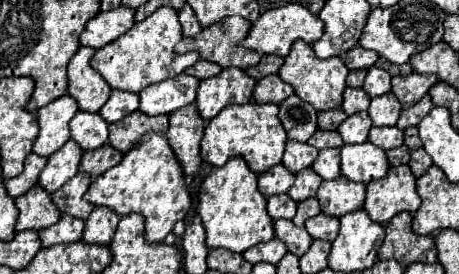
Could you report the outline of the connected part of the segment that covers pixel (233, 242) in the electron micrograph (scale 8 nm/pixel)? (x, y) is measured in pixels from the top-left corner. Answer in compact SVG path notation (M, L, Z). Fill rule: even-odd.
M234 156L222 168L212 170L200 186L196 210L206 228L206 244L210 248L226 248L240 254L274 238L274 220L266 210L264 194L258 190L258 176L242 156Z

